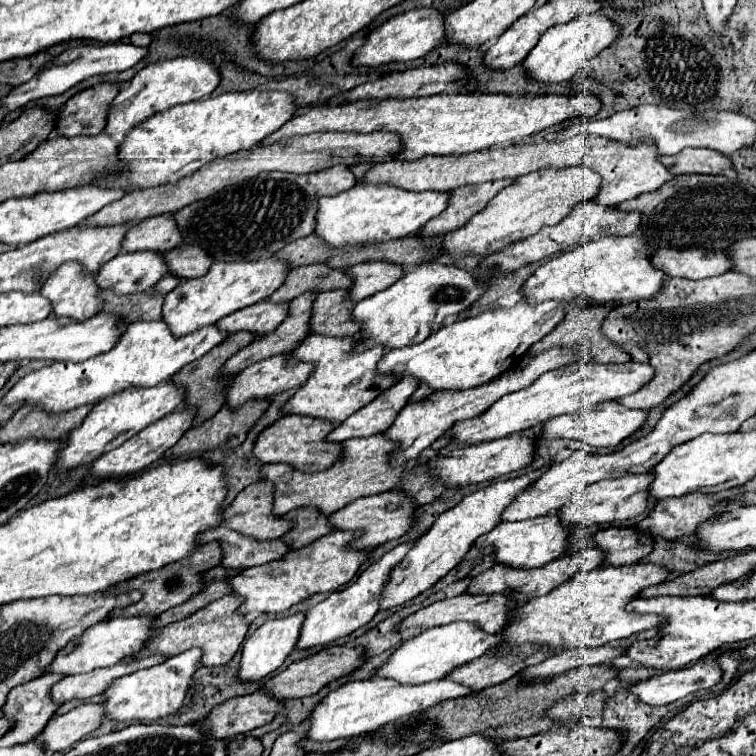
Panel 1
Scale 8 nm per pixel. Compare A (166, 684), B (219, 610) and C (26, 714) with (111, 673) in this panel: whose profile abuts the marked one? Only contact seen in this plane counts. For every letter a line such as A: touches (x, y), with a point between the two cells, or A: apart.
A: touches (133, 672)
B: touches (148, 656)
C: touches (49, 692)

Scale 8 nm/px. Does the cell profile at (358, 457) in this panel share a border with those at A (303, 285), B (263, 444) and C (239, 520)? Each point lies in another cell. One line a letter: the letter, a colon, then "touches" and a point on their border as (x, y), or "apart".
A: apart
B: touches (306, 471)
C: touches (271, 496)

